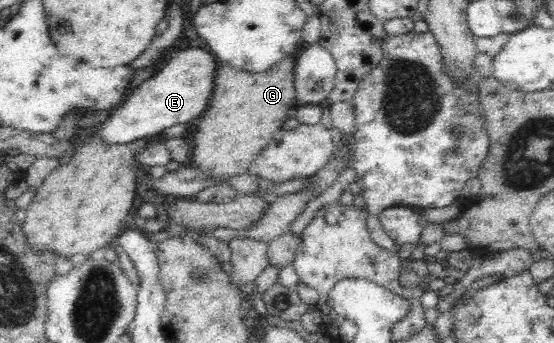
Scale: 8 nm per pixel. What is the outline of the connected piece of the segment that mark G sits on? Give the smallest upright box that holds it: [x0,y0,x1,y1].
[186,53,298,178]

